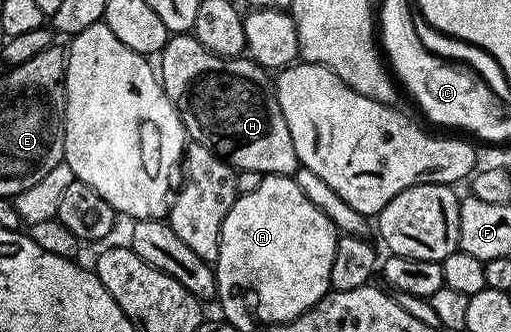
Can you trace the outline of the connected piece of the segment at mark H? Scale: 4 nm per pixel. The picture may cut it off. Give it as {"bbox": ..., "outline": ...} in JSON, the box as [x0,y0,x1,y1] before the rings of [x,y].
{"bbox":[160,32,300,176],"outline":[[[190,32],[167,37],[160,61],[160,81],[166,89],[168,100],[172,100],[172,104],[178,109],[178,115],[190,142],[199,142],[216,157],[229,162],[235,171],[251,170],[264,176],[297,175],[300,163],[296,156],[292,132],[288,132],[288,120],[284,120],[284,112],[280,112],[280,100],[275,83],[265,69],[246,56],[222,58],[218,54],[213,54]]]}

